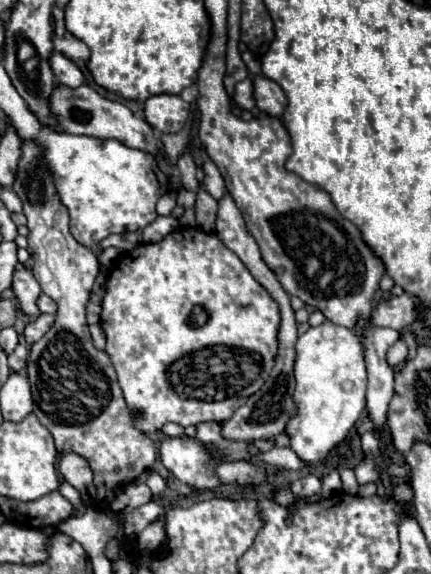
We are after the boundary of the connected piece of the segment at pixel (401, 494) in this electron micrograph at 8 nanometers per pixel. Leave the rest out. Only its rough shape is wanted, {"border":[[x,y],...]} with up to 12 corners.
{"border":[[395,480],[393,500],[409,502],[413,498],[411,486]]}

